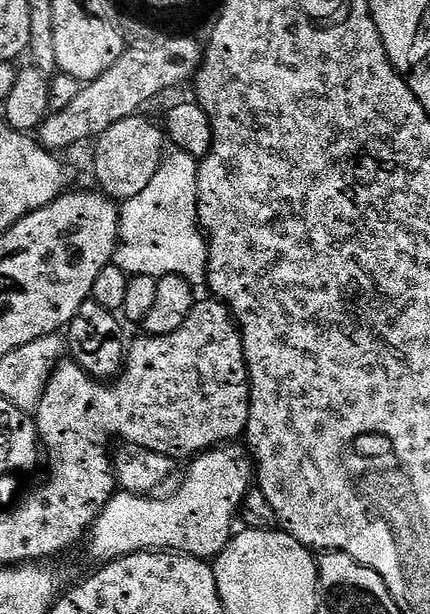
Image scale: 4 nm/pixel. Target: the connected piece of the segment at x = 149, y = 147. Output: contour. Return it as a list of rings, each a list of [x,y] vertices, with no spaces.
[[[133,116],[118,120],[118,124],[110,124],[110,128],[106,128],[106,132],[95,139],[96,151],[92,154],[92,170],[96,173],[97,182],[95,185],[113,200],[147,195],[154,183],[154,172],[158,172],[166,157],[165,131],[144,117]]]

